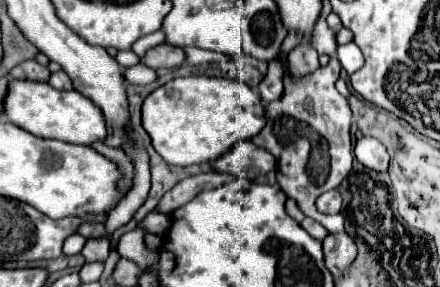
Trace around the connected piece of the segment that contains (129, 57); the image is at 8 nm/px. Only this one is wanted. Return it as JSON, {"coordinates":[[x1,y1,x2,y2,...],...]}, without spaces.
{"coordinates":[[120,51,118,55,116,55,116,61,120,63,120,67,132,67,132,65,136,65,136,63,140,63,140,57,134,53,134,51]]}

